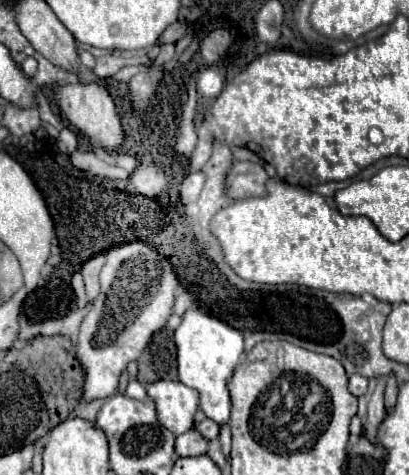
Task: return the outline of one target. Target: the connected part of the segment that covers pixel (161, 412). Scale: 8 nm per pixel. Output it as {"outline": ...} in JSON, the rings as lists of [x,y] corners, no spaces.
{"outline":[[[155,381],[147,385],[153,399],[157,419],[173,435],[181,435],[193,427],[193,415],[199,409],[199,393],[181,381]]]}

